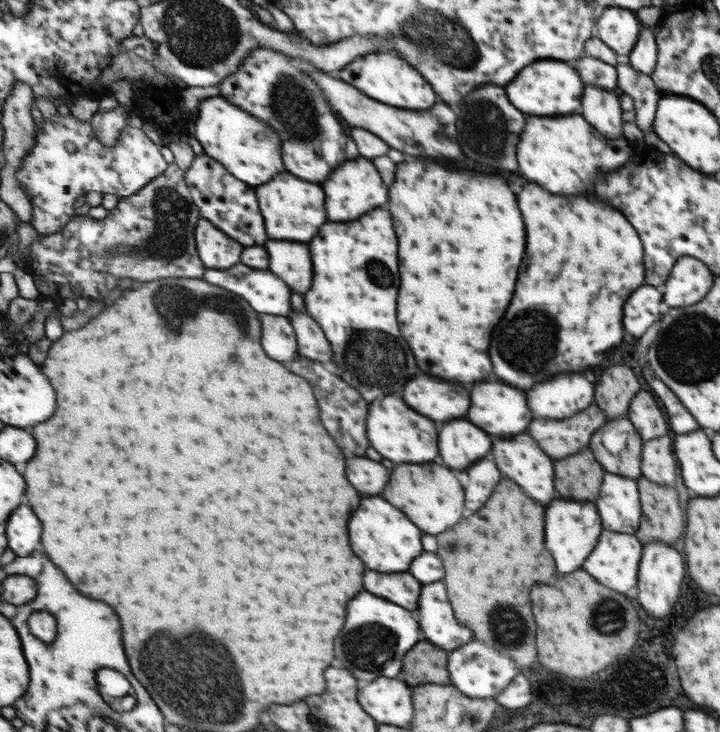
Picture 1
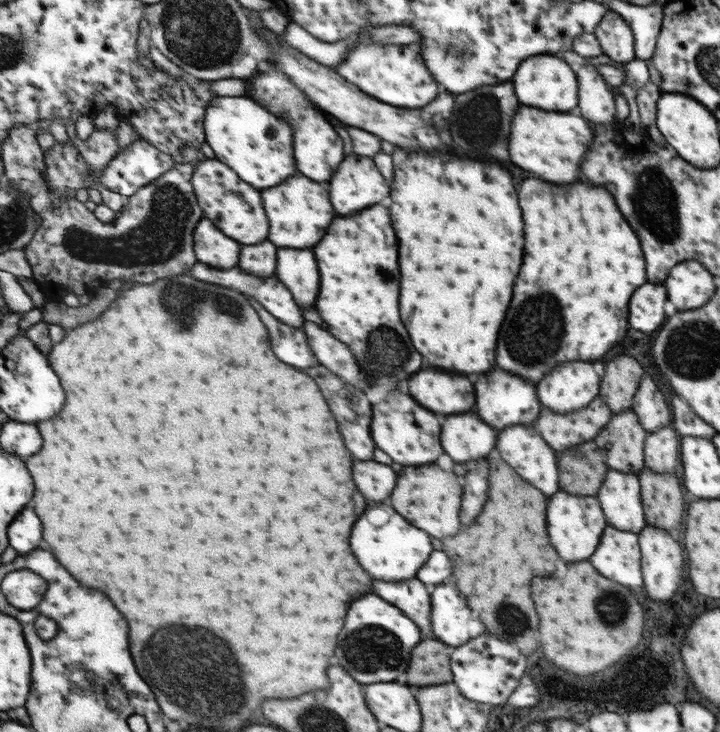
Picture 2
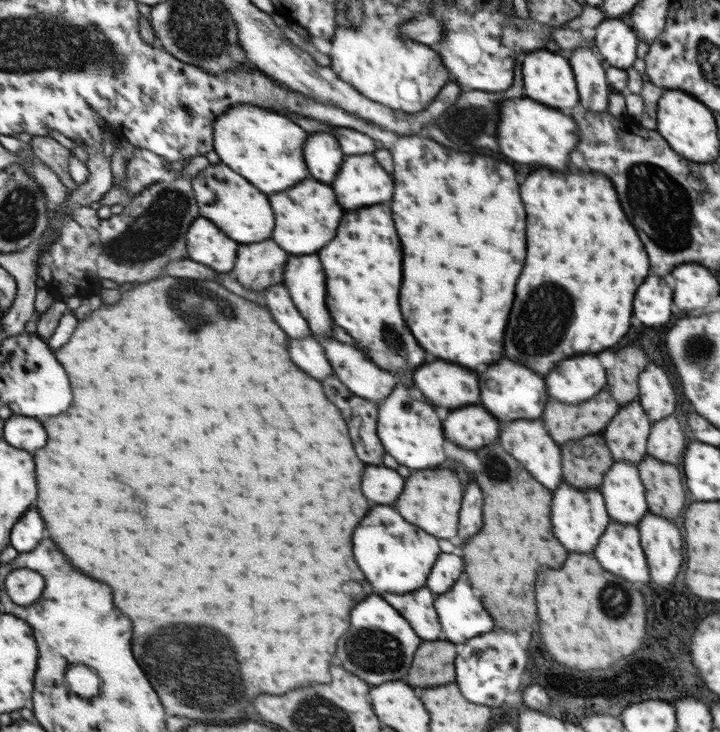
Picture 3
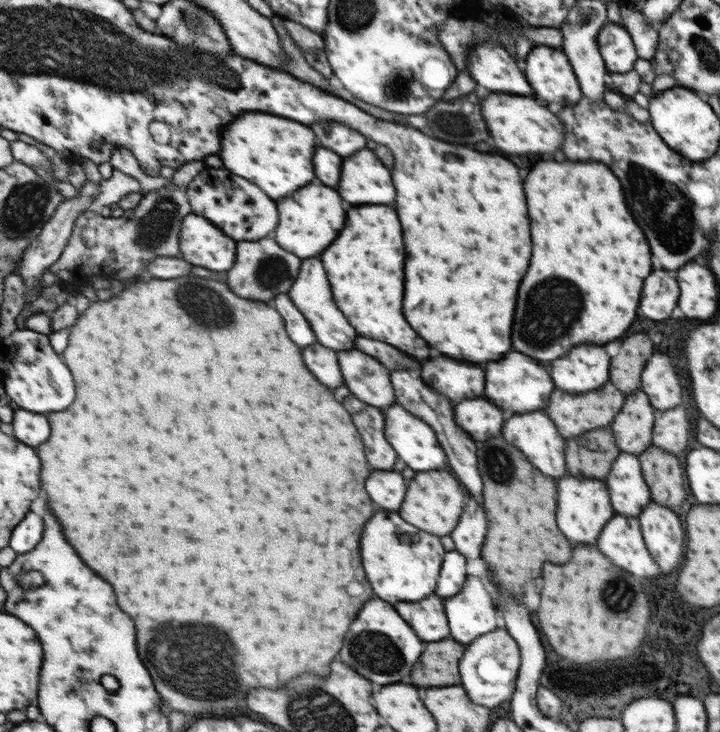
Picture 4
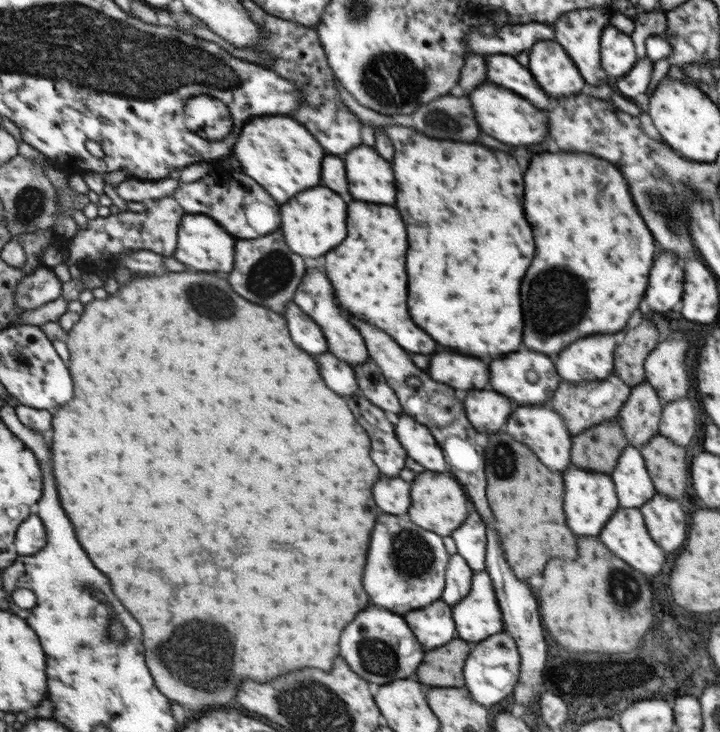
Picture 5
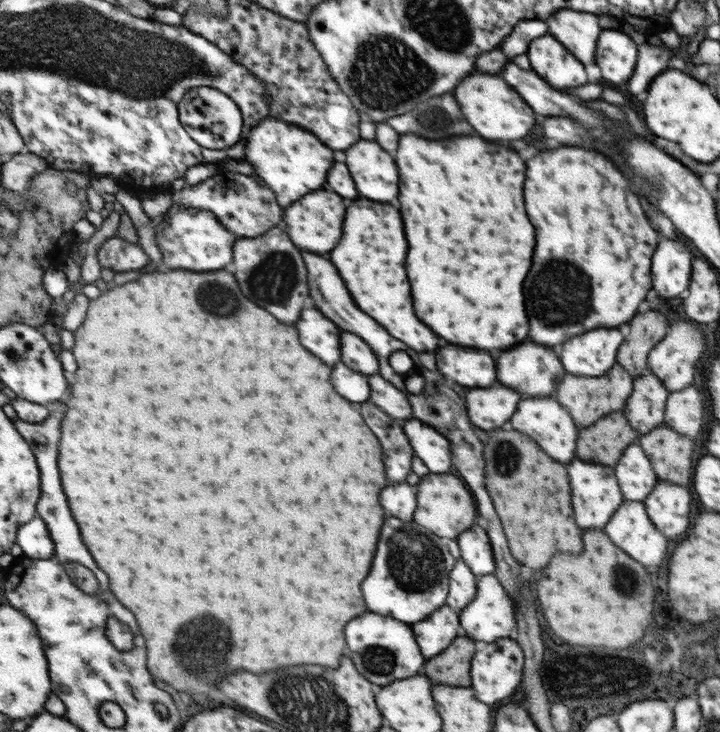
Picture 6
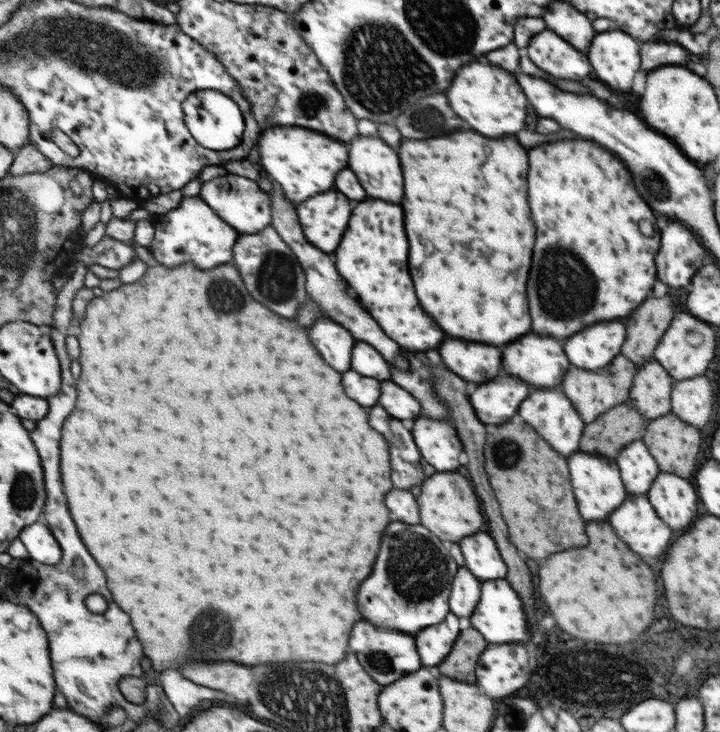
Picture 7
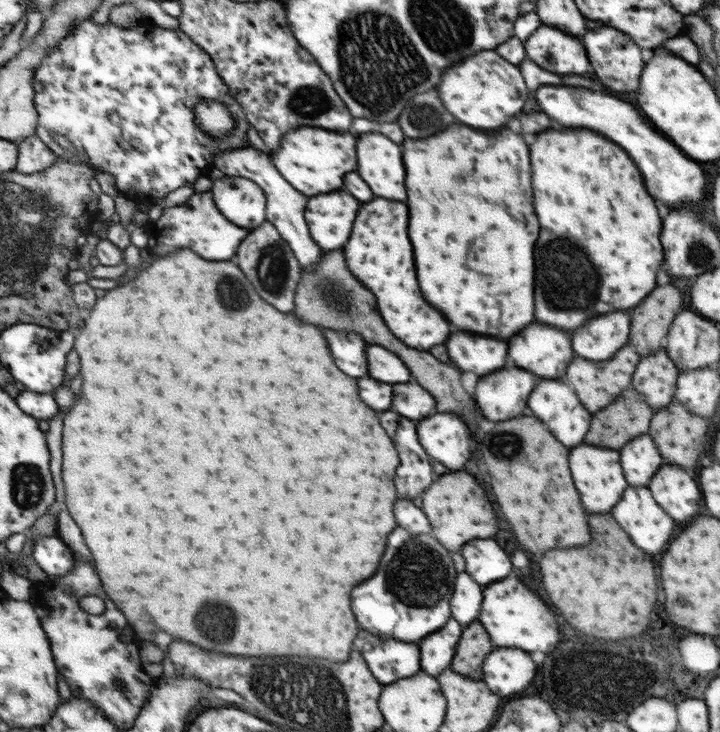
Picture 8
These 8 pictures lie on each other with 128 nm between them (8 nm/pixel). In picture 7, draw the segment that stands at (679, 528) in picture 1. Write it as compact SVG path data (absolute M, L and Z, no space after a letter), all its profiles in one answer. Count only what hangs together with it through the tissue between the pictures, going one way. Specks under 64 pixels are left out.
M669 412L667 416L647 422L641 439L647 440L647 448L651 448L651 456L658 462L661 472L687 478L693 474L699 432L691 424Z

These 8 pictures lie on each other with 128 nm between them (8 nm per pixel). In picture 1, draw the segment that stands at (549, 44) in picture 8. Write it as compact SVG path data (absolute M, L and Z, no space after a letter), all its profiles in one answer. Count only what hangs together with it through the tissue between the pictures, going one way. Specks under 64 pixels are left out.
M541 59L529 64L519 72L519 80L511 80L505 86L507 100L519 108L523 114L529 116L555 116L555 114L571 114L581 112L583 84L573 68L569 68L565 61Z

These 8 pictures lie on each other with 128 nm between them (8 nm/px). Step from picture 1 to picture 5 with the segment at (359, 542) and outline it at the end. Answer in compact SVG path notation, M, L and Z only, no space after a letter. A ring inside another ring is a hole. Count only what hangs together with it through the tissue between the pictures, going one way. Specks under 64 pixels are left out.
M379 514L375 536L371 536L371 556L367 556L367 580L363 580L363 588L367 588L371 604L403 616L407 611L430 606L441 598L446 586L445 564L447 554L438 533L419 528L405 516L399 520L399 516ZM397 536L401 536L401 552L393 548Z

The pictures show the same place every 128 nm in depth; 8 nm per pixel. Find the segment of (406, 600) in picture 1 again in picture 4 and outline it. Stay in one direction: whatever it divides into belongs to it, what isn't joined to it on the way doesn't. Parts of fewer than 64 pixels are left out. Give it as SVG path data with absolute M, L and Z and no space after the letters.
M434 592L427 595L425 599L393 603L393 608L423 640L435 642L435 640L450 638L445 622L447 618L443 614L444 600Z

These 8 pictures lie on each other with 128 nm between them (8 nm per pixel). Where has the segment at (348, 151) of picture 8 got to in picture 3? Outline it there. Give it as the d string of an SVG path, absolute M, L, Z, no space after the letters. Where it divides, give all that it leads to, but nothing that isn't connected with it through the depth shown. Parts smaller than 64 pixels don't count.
M251 103L229 107L223 116L219 116L219 124L215 124L215 151L221 162L241 176L247 176L251 184L263 188L267 194L287 190L309 176L303 158L305 140L307 132L293 120Z

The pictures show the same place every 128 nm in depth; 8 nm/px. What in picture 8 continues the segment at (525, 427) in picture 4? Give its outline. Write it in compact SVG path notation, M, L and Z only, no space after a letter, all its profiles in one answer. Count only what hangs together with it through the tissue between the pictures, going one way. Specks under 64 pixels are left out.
M563 379L539 382L539 388L535 388L535 392L530 394L527 408L528 414L539 418L551 433L555 432L555 436L559 436L559 440L563 440L563 444L567 444L569 449L577 446L583 440L583 436L589 432L587 430L589 428L589 411L579 400L574 389Z

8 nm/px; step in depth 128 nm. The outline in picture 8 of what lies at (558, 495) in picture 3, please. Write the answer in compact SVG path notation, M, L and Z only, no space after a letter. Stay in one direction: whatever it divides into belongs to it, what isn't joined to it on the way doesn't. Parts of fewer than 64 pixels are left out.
M579 444L571 452L571 476L575 476L575 488L579 488L579 496L583 496L583 508L593 514L605 514L619 502L624 488L628 484L623 476L620 452L611 448L599 448L591 444Z

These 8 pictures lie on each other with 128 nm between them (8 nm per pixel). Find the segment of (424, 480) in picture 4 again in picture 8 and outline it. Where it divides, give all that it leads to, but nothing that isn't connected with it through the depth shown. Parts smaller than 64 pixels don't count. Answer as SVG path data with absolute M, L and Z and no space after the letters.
M451 472L439 476L427 492L423 492L423 512L431 516L431 524L435 524L435 532L431 534L437 538L448 551L459 552L461 548L473 538L491 538L497 532L497 520L491 512L489 502L481 486L473 480L473 476L465 472Z

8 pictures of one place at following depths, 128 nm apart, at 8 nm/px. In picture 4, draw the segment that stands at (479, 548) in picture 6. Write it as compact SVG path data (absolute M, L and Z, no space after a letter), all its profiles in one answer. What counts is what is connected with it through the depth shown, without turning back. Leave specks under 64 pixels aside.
M473 498L467 500L463 518L459 518L457 526L449 535L455 551L460 552L464 558L477 558L485 536L485 514Z

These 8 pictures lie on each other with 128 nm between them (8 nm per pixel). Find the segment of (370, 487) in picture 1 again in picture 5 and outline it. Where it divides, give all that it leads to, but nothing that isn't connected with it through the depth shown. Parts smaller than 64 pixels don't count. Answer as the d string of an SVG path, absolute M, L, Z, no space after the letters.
M381 478L375 484L375 504L387 514L403 514L409 506L409 484L401 478Z

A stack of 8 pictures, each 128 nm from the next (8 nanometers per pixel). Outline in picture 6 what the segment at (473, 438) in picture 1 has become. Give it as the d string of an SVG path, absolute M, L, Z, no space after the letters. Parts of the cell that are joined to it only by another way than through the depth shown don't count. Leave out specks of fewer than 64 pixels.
M503 384L472 388L462 397L470 423L487 433L507 422L519 402L519 394L513 388L505 388Z

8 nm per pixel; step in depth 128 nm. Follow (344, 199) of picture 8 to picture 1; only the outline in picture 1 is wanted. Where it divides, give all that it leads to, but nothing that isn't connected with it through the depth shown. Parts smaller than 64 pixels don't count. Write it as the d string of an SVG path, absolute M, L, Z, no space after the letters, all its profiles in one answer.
M281 172L279 176L275 176L275 180L271 180L271 184L259 186L259 204L263 208L263 216L267 216L267 234L275 240L289 238L297 242L309 242L325 222L321 188L289 172Z

